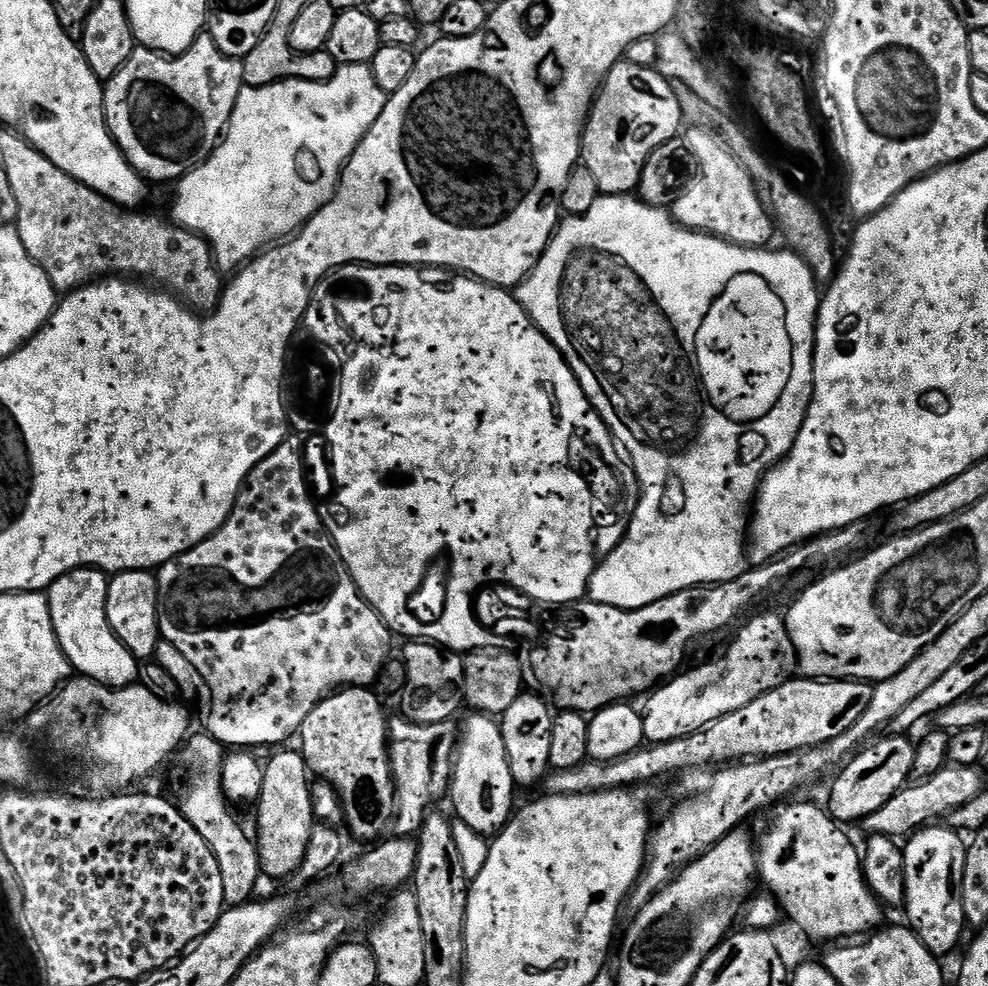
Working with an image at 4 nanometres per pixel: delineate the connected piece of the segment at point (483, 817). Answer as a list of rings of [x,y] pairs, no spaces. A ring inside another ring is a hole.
[[[472,714],[460,729],[460,744],[449,788],[455,817],[485,838],[495,837],[513,815],[514,791],[516,785],[506,761],[506,744],[499,723],[487,714]]]

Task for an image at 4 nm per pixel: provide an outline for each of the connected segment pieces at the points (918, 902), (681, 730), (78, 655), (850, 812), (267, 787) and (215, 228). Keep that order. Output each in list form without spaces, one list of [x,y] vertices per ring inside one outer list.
[[[925,826],[907,837],[903,849],[906,870],[903,911],[908,912],[907,927],[920,939],[922,946],[926,946],[926,950],[944,958],[947,952],[959,946],[966,929],[962,906],[962,878],[968,853],[965,837],[955,828]]]
[[[756,616],[736,636],[736,641],[724,652],[724,660],[712,660],[709,664],[689,667],[661,683],[647,697],[642,707],[644,739],[648,744],[670,742],[686,734],[694,734],[710,722],[742,706],[750,706],[754,698],[774,690],[789,679],[796,664],[796,651],[788,633],[785,617]]]
[[[75,568],[73,572],[62,574],[62,578],[58,578],[46,589],[50,618],[54,622],[54,634],[66,658],[81,677],[105,684],[107,688],[129,688],[131,684],[139,681],[142,664],[134,654],[130,654],[130,650],[126,650],[126,646],[122,646],[114,630],[110,630],[110,622],[106,618],[108,581],[109,577],[99,568]]]
[[[888,734],[885,737],[885,740],[880,740],[877,744],[869,743],[861,747],[835,773],[836,781],[828,792],[828,804],[826,803],[827,811],[833,820],[863,821],[865,816],[874,814],[879,808],[886,806],[886,802],[890,802],[890,798],[894,798],[894,794],[909,783],[916,744],[908,741],[910,739],[907,735]]]
[[[288,750],[273,751],[276,753],[263,765],[261,794],[254,804],[256,809],[254,841],[265,877],[288,876],[291,872],[301,871],[314,825],[312,784],[308,764],[299,751],[284,751]]]
[[[341,64],[330,79],[322,82],[279,80],[261,88],[244,87],[220,143],[203,164],[197,164],[175,185],[171,219],[204,237],[212,245],[221,269],[239,269],[253,259],[252,248],[264,250],[291,237],[332,199],[340,173],[370,126],[378,122],[388,97],[389,93],[374,82],[371,67],[366,64]]]

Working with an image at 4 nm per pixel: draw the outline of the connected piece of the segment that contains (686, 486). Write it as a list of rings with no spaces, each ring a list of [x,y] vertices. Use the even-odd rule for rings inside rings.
[[[601,194],[594,202],[594,206],[590,206],[590,210],[586,210],[581,216],[568,216],[561,219],[560,223],[556,226],[556,233],[552,235],[552,241],[546,246],[542,258],[534,266],[532,273],[520,284],[517,284],[514,289],[517,302],[526,310],[526,314],[530,319],[544,331],[546,338],[550,338],[550,342],[554,342],[556,349],[566,358],[570,370],[574,370],[574,374],[580,379],[580,385],[586,394],[586,398],[596,407],[596,412],[603,418],[606,426],[612,431],[612,436],[615,438],[617,445],[630,457],[632,468],[636,471],[636,481],[640,484],[641,500],[636,503],[636,512],[632,515],[632,521],[628,524],[628,531],[625,532],[624,537],[620,540],[620,546],[615,548],[609,556],[603,557],[600,563],[596,565],[596,569],[592,575],[592,581],[588,584],[587,595],[593,604],[605,604],[606,606],[614,606],[622,610],[638,610],[642,606],[650,606],[650,602],[658,602],[670,594],[681,592],[687,588],[698,588],[709,584],[723,584],[725,580],[732,580],[734,577],[739,576],[742,571],[742,565],[740,563],[745,563],[746,560],[746,533],[750,528],[750,509],[753,507],[756,499],[760,481],[763,480],[765,472],[771,472],[772,467],[780,460],[783,460],[789,448],[794,446],[794,442],[798,438],[800,427],[806,418],[808,407],[812,401],[812,359],[814,358],[814,350],[816,349],[816,314],[820,310],[820,298],[822,295],[821,289],[812,276],[812,271],[806,266],[806,262],[801,256],[797,256],[791,250],[783,250],[784,252],[768,251],[772,250],[769,250],[767,247],[743,248],[741,244],[731,244],[729,240],[722,240],[720,237],[707,232],[694,232],[690,228],[682,228],[673,220],[671,211],[667,207],[657,206],[647,199],[637,198],[632,194],[625,194],[623,196],[606,196]]]

